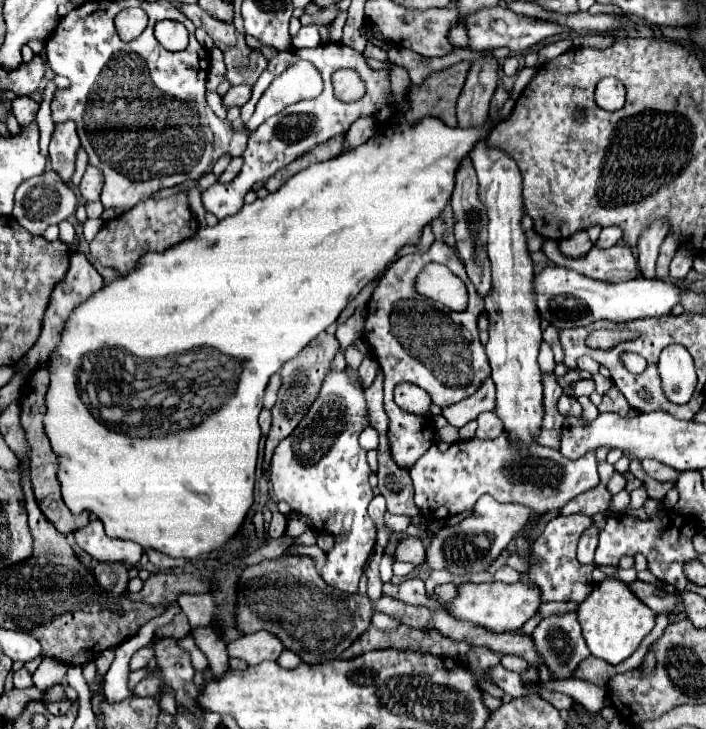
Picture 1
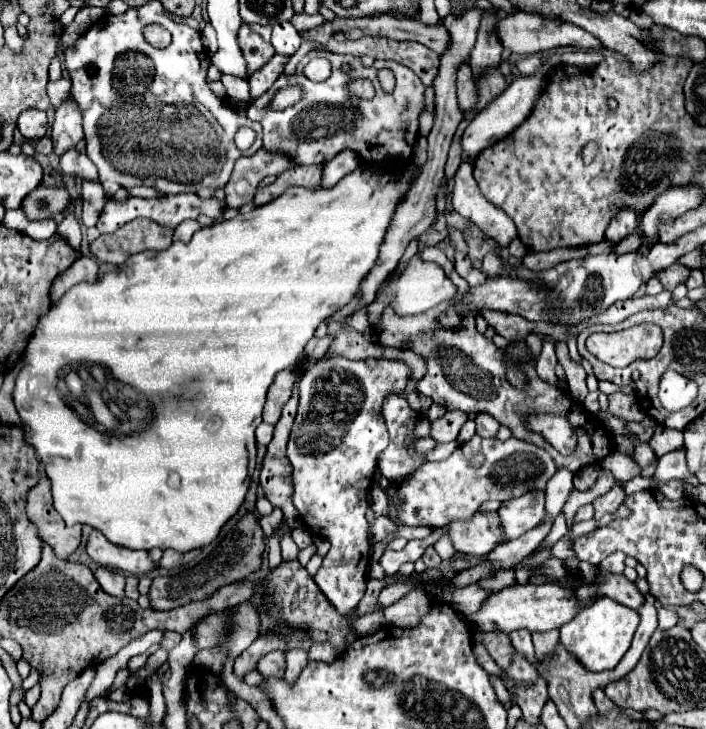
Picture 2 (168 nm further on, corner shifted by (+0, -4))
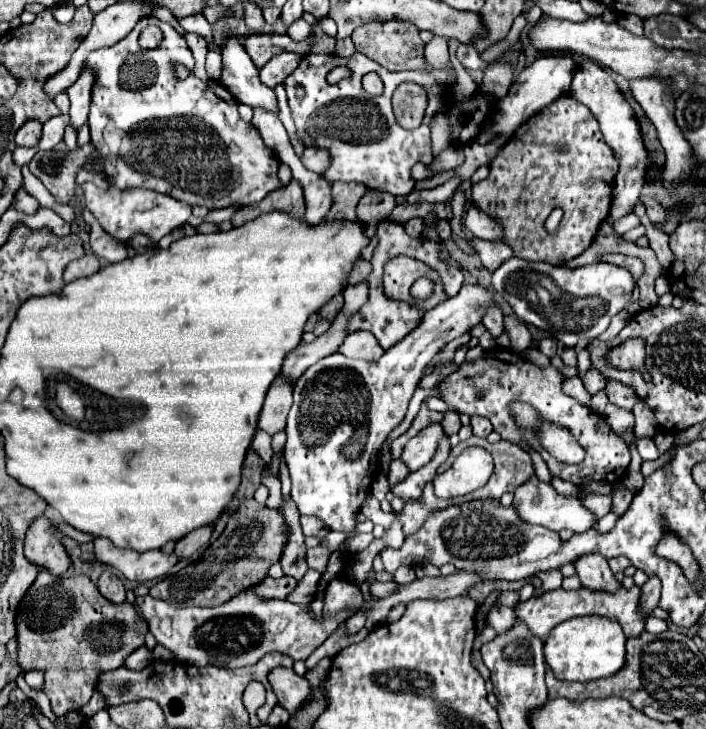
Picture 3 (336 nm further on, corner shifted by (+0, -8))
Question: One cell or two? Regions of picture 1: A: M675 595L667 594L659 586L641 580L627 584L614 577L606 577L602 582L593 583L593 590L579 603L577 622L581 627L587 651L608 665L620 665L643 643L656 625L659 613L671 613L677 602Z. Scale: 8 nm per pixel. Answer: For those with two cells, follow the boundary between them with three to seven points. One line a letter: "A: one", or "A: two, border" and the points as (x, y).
A: two, border (626, 584), (628, 589), (641, 602), (657, 614)

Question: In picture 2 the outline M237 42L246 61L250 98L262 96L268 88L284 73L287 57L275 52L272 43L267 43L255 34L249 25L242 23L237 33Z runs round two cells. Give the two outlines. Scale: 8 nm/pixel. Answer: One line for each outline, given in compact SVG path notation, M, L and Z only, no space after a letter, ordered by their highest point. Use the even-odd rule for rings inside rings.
M242 23L237 33L237 42L246 61L247 71L258 71L276 55L272 43L267 43L255 34L249 25Z
M276 53L271 60L264 64L258 71L248 74L248 85L250 87L250 98L256 99L262 96L268 88L278 79L280 74L284 73L284 65L287 64L289 58Z

